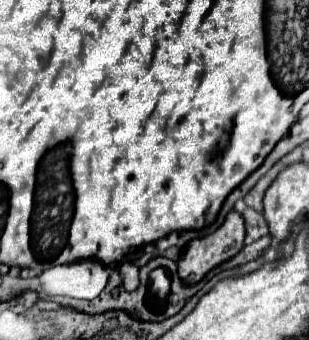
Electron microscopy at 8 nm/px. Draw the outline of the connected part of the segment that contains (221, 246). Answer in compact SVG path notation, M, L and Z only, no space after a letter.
M233 209L227 213L223 225L217 231L187 243L177 261L183 283L197 283L209 269L231 259L243 247L243 237L243 217Z

